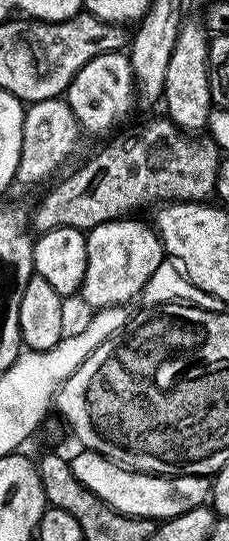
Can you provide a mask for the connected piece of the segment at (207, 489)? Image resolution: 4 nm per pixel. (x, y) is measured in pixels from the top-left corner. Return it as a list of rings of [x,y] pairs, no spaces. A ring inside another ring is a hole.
[[[95,451],[79,452],[75,459],[69,460],[76,481],[122,515],[165,521],[203,506],[211,498],[212,483],[205,475],[146,475],[143,471],[127,471]]]

